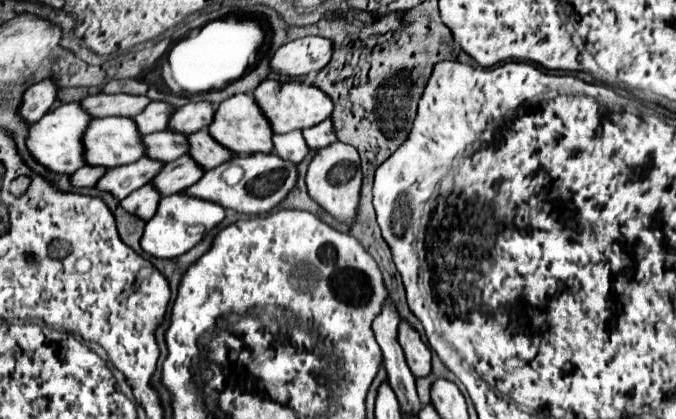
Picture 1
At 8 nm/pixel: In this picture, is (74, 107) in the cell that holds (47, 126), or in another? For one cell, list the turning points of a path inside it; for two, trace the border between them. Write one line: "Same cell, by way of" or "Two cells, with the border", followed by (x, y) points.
Same cell, by way of (59, 115)

